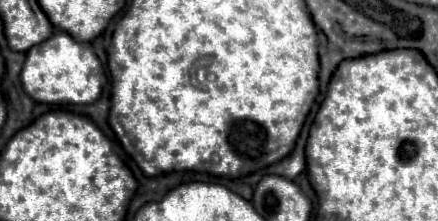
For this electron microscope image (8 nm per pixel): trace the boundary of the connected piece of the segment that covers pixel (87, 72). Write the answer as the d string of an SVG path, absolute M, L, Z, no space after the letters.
M54 33L50 39L34 45L22 67L22 87L38 103L94 103L107 82L102 64L90 43L78 43L68 33Z

